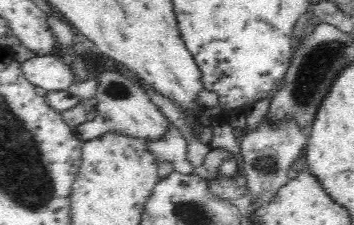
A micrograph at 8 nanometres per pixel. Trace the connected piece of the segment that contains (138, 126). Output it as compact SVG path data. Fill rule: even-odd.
M82 52L82 59L87 66L89 75L97 78L94 98L96 99L96 109L101 118L93 122L75 126L76 136L83 142L95 139L101 134L107 132L119 132L126 136L135 136L138 138L156 138L159 137L166 127L171 124L166 121L161 110L151 101L149 94L130 77L116 72L113 65L101 56L98 52Z

